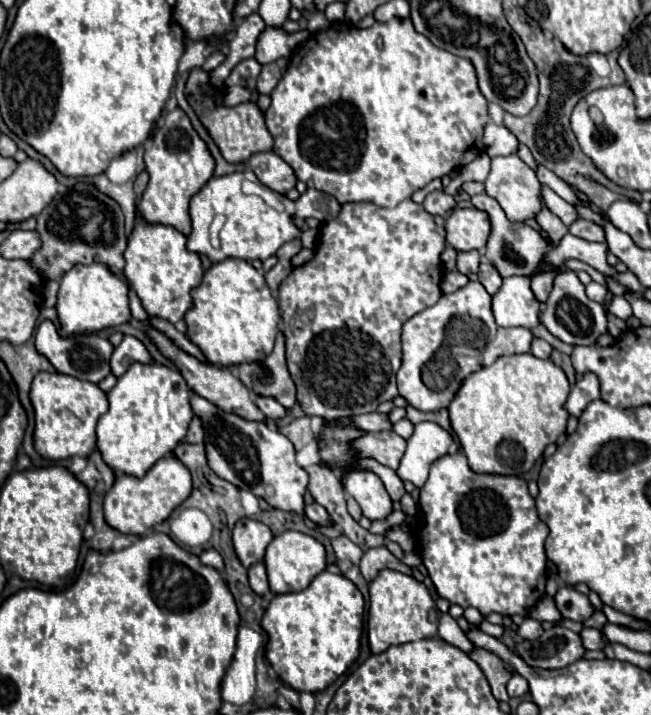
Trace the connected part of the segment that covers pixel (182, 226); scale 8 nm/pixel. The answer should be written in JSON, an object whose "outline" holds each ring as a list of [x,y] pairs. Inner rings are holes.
{"outline":[[[176,108],[164,116],[164,124],[152,136],[152,144],[144,154],[144,162],[150,174],[150,182],[140,200],[140,214],[144,214],[146,222],[168,224],[182,234],[190,234],[190,198],[196,194],[196,190],[200,190],[200,186],[204,186],[204,182],[212,178],[216,162],[182,108]]]}

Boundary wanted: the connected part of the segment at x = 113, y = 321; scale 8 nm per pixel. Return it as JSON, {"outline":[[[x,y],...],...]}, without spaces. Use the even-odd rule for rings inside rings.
{"outline":[[[94,262],[88,266],[76,264],[62,276],[56,310],[62,324],[62,332],[76,334],[76,332],[98,332],[102,328],[128,322],[132,318],[128,304],[130,300],[126,280],[120,274],[114,274],[106,264]]]}

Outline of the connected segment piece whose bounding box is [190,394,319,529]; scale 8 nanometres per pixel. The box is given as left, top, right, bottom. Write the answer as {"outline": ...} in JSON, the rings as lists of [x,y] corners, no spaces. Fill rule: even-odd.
{"outline":[[[198,394],[190,396],[190,404],[194,414],[200,416],[204,422],[204,444],[208,450],[208,464],[212,466],[218,478],[242,490],[250,490],[274,508],[298,512],[309,528],[319,528],[304,515],[304,492],[308,486],[308,474],[296,464],[294,446],[286,436],[282,436],[278,430],[270,430],[262,422],[246,422],[236,414],[224,414],[224,410],[212,406]]]}

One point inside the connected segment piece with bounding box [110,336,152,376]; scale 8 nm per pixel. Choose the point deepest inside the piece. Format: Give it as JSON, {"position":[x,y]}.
{"position":[130,350]}

